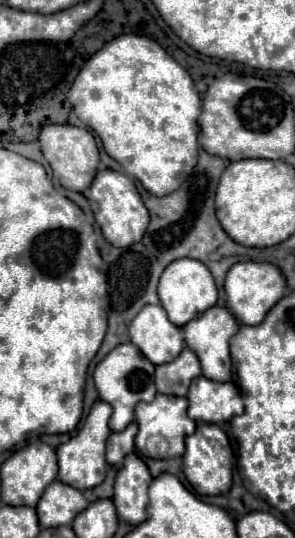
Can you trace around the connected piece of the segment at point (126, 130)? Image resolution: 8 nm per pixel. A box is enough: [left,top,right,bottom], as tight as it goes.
[68,34,200,196]

